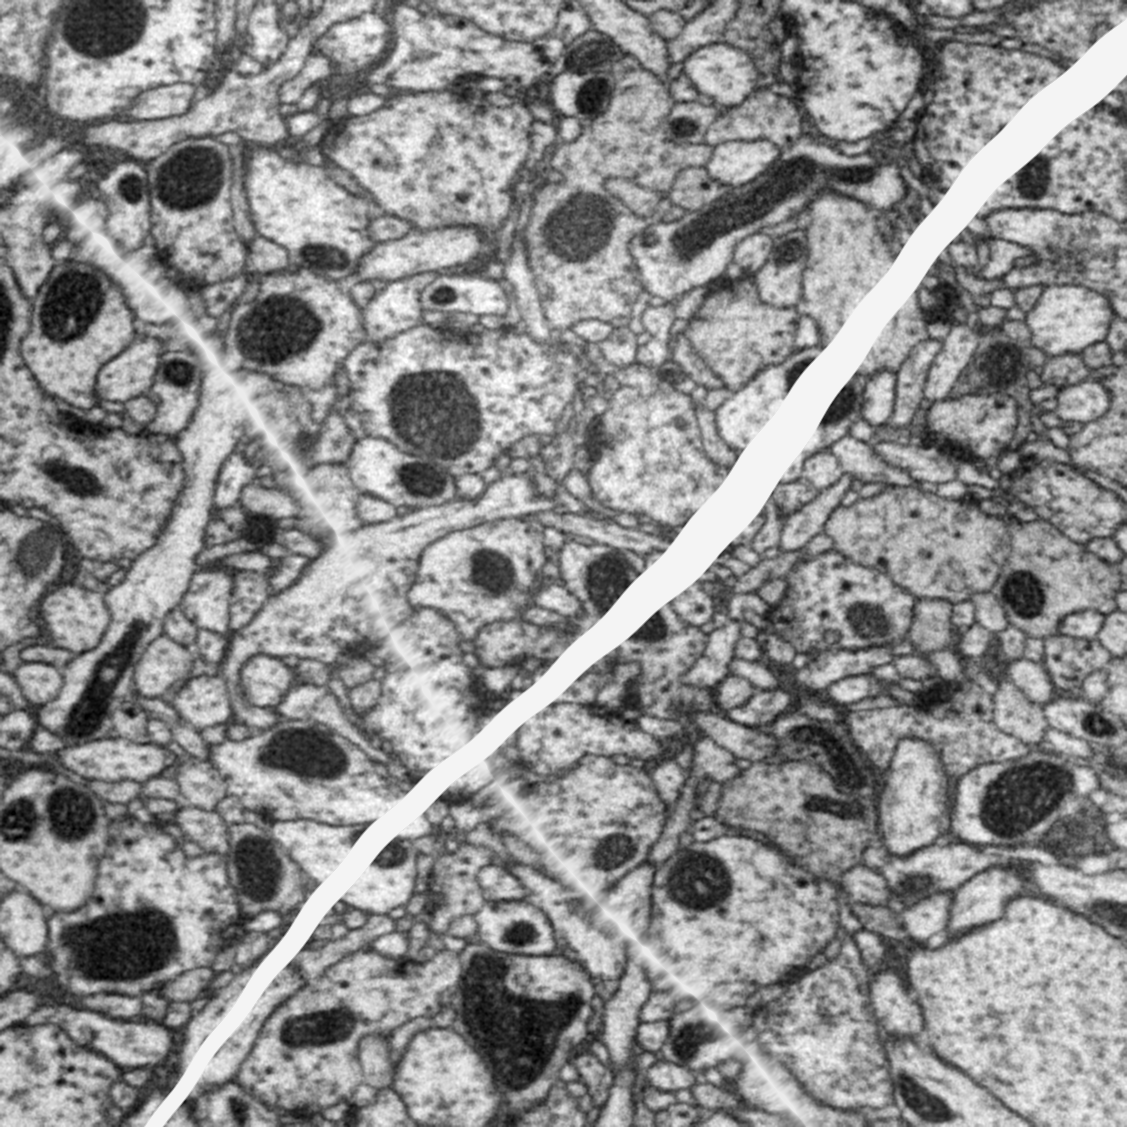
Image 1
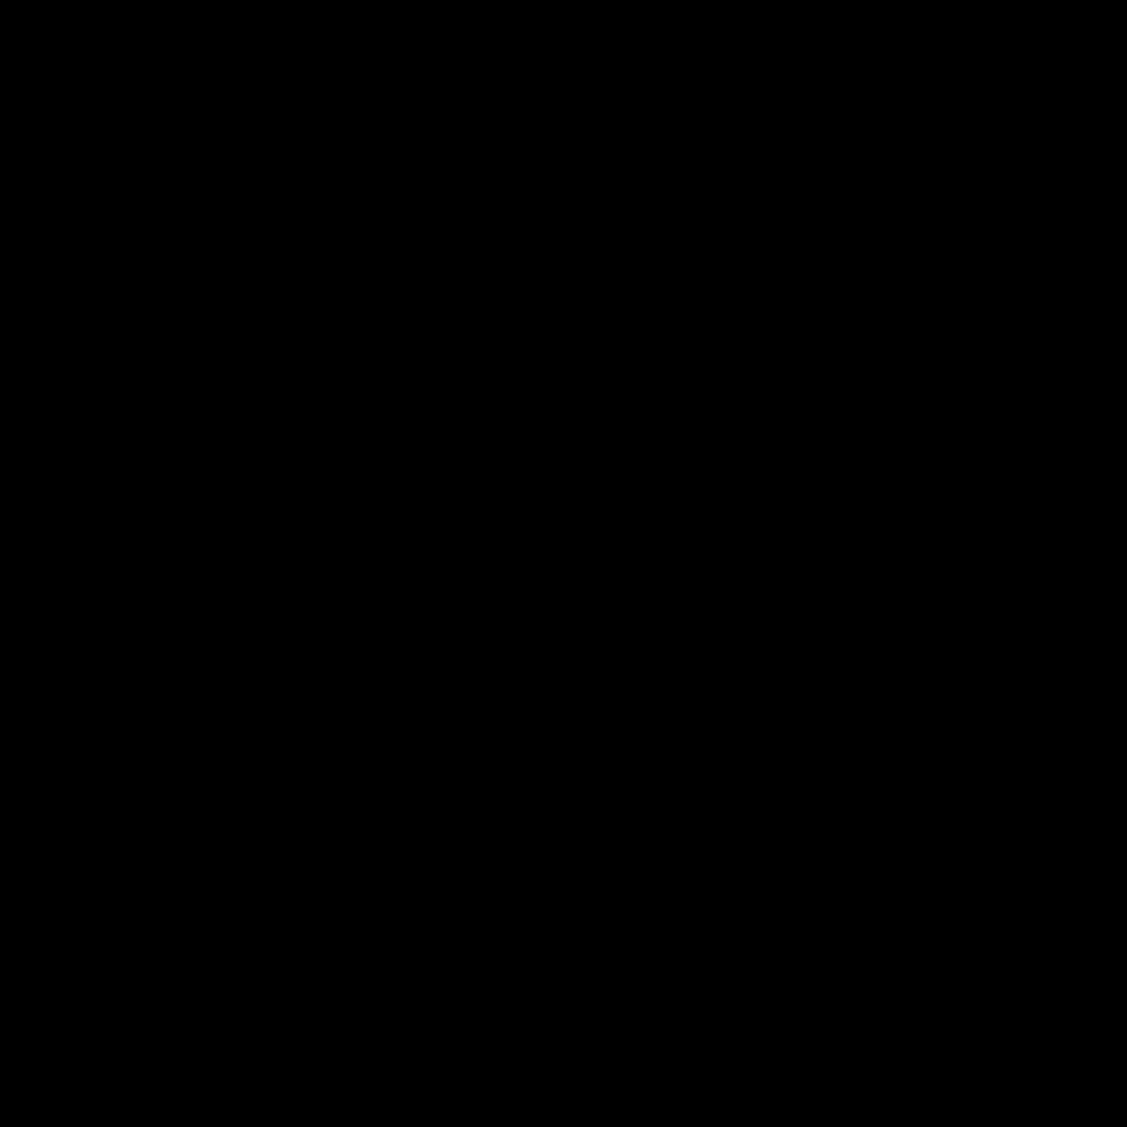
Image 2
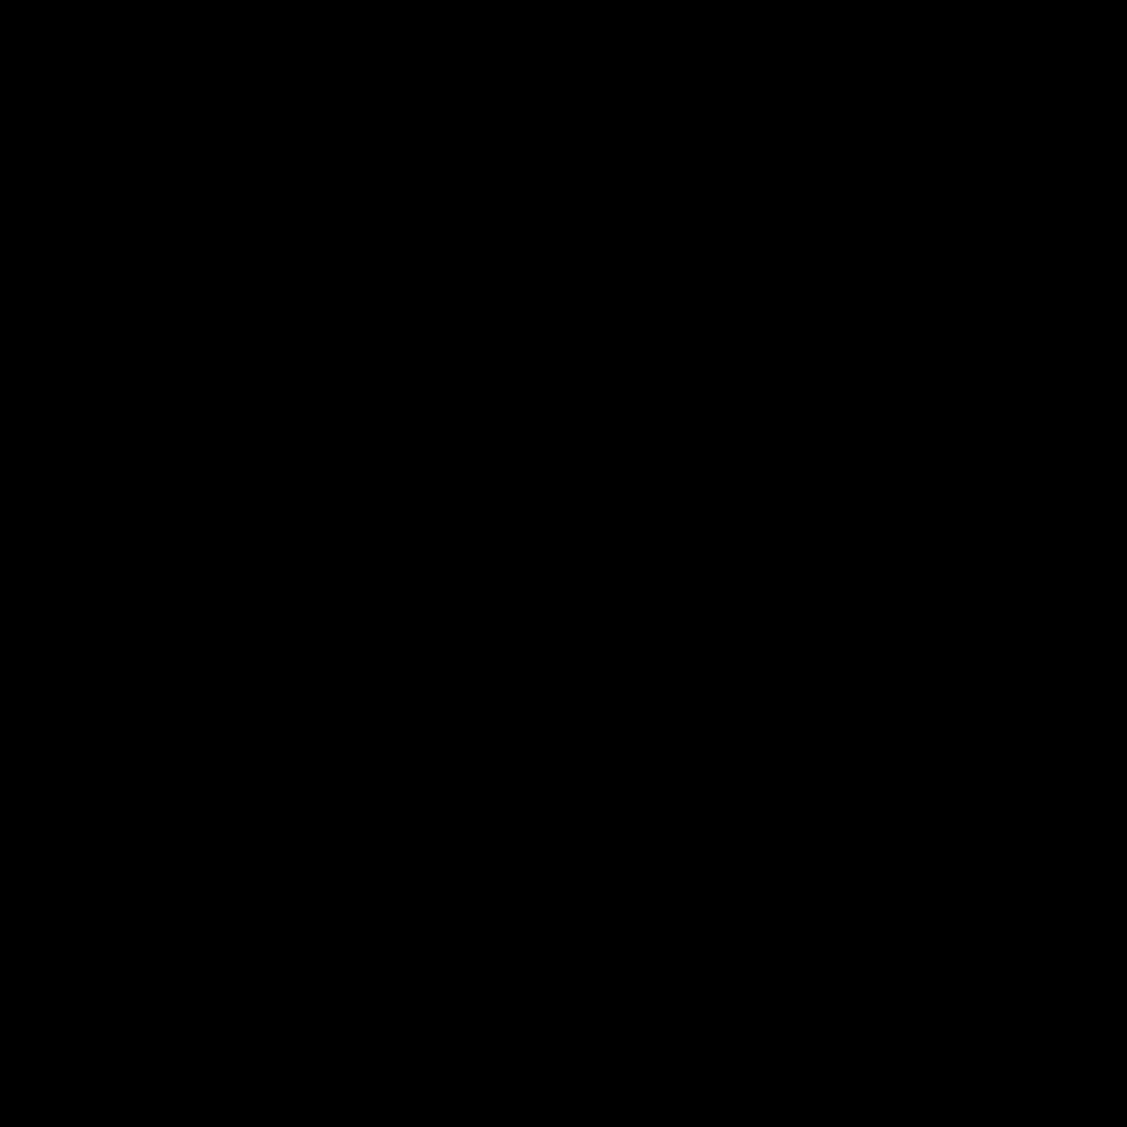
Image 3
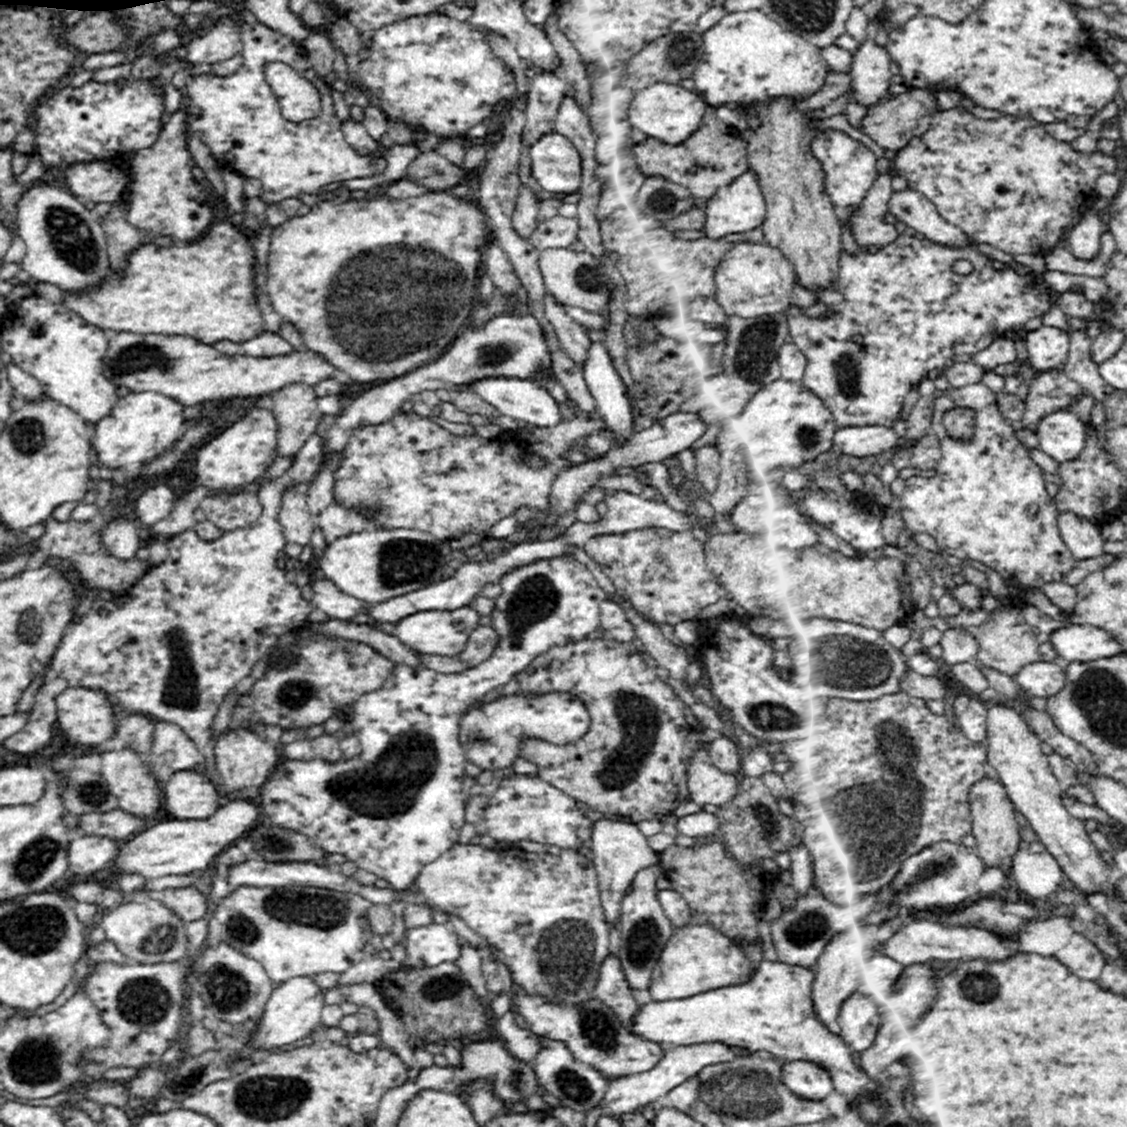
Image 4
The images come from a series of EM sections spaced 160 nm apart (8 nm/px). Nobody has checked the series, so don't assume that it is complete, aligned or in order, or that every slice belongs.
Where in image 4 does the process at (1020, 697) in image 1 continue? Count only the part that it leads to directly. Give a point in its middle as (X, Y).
(998, 836)

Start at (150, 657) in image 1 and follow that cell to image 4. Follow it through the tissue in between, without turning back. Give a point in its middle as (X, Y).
(127, 774)

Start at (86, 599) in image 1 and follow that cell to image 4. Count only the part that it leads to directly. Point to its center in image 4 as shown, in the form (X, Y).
(87, 715)

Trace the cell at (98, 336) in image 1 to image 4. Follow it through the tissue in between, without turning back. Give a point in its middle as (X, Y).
(42, 459)

